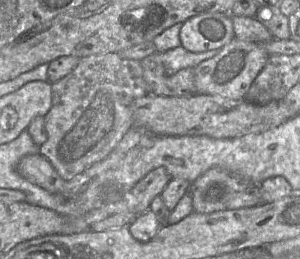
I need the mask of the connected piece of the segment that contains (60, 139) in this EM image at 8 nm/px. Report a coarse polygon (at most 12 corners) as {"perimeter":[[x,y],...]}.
{"perimeter":[[81,57],[52,83],[37,153],[69,181],[147,94],[141,61]]}

